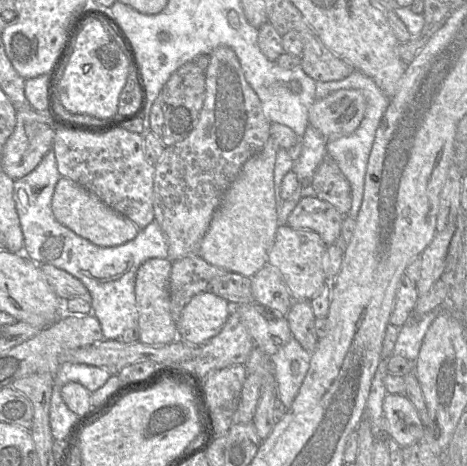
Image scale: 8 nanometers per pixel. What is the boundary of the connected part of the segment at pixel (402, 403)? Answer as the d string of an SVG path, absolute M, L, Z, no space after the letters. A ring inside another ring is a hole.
M386 394L382 410L388 422L387 435L400 447L413 444L425 433L426 428L418 411L406 395Z

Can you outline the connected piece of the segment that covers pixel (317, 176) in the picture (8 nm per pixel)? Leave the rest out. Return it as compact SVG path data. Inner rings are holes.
M328 154L315 170L311 185L316 196L332 204L342 215L351 208L351 187L336 161Z

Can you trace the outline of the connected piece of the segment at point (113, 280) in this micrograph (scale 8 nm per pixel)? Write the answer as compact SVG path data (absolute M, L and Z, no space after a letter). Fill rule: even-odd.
M51 149L44 155L34 170L14 181L13 199L24 237L23 253L37 264L52 264L79 279L90 294L92 314L101 325L104 339L118 340L123 332L132 326L133 322L138 322L138 308L135 295L135 280L138 268L150 258L168 258L168 242L155 219L146 227L140 229L134 239L117 246L98 246L86 238L77 235L57 221L52 211L52 196L60 177L56 157L53 149Z

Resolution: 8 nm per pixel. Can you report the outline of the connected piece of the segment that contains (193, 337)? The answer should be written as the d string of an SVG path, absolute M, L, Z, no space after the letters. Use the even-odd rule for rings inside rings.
M210 292L197 294L182 310L176 324L178 338L190 346L201 346L220 333L231 312L227 300Z

